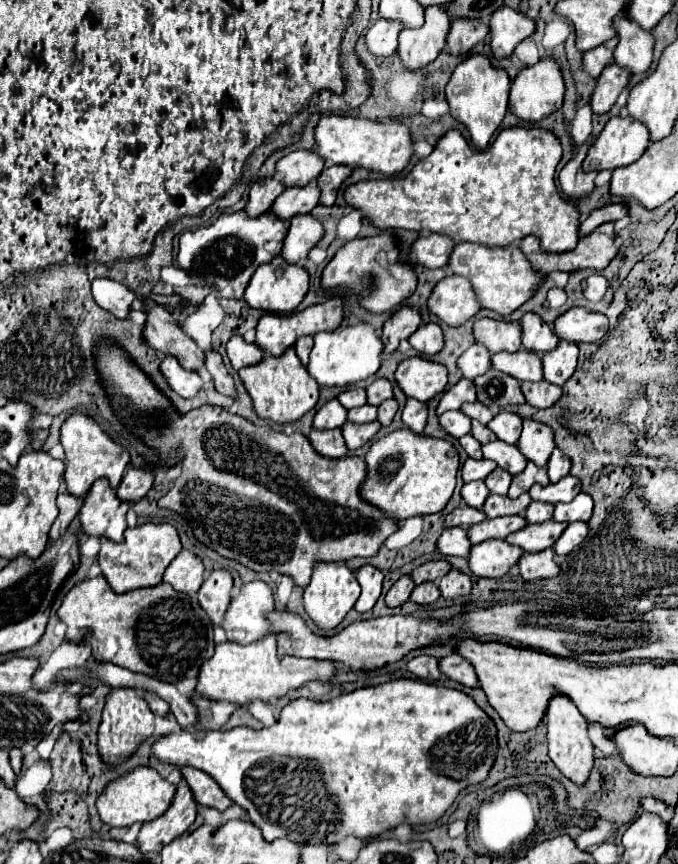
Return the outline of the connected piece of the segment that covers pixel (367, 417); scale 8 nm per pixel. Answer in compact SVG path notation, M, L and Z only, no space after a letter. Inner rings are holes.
M364 404L364 406L352 408L352 410L348 412L348 420L354 422L354 424L374 422L374 420L376 420L376 410L378 410L378 406L372 406L372 404Z

